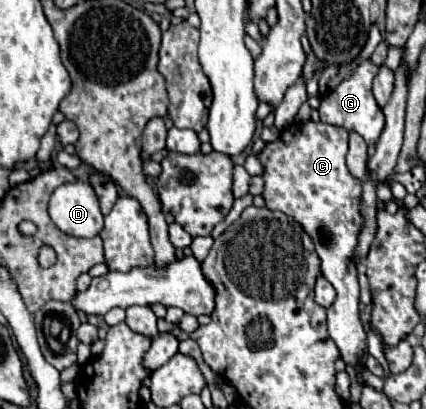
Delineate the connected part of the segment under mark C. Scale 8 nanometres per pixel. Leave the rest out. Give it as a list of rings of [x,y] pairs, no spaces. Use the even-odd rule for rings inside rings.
[[[313,123],[287,127],[281,131],[281,137],[273,143],[267,143],[265,149],[257,155],[263,165],[263,199],[269,209],[283,211],[291,215],[303,229],[313,237],[315,251],[321,259],[323,277],[335,287],[337,299],[327,309],[329,335],[341,351],[345,363],[357,369],[361,383],[371,385],[373,389],[383,389],[383,379],[369,373],[365,367],[359,367],[359,357],[365,353],[365,329],[359,321],[359,283],[357,267],[353,263],[353,251],[357,247],[357,231],[361,229],[361,181],[351,177],[345,165],[349,145],[349,131],[343,127]]]

